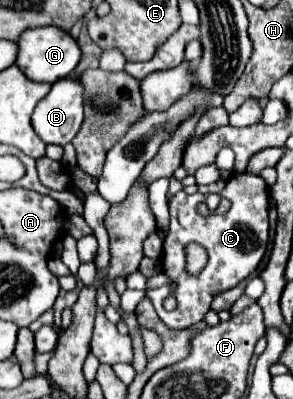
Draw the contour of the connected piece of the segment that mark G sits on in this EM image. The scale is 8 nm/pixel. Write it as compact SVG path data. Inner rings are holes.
M39 27L39 29L27 29L17 39L17 67L31 79L31 81L45 81L55 83L63 77L67 77L75 65L79 63L81 51L77 41L57 27Z

